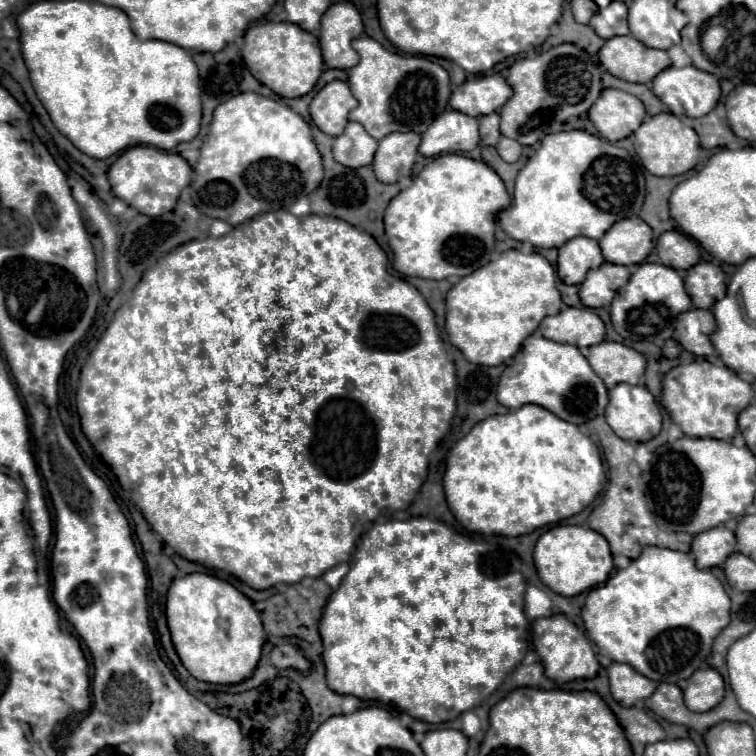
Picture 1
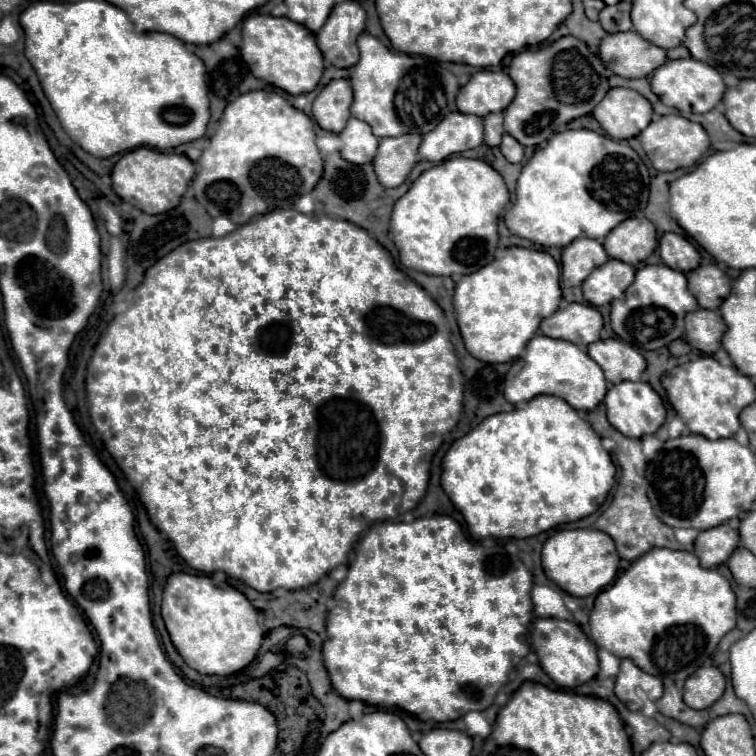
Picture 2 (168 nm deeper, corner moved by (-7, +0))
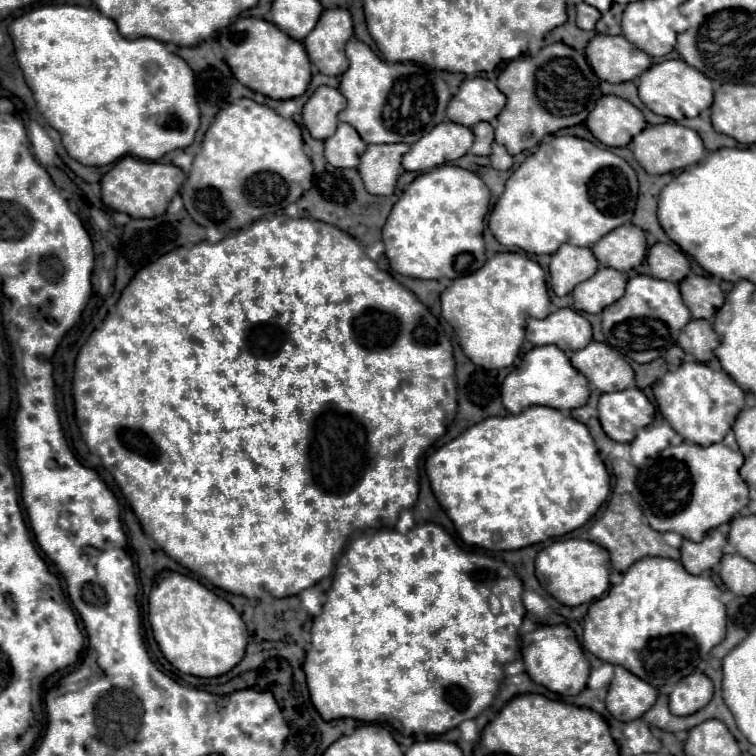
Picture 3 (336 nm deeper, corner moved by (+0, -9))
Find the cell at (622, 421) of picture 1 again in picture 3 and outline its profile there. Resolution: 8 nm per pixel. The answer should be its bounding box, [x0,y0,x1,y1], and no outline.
[598,387,654,443]

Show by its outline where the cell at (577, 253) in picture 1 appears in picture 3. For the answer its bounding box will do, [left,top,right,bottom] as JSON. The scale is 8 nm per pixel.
[550,243,598,297]

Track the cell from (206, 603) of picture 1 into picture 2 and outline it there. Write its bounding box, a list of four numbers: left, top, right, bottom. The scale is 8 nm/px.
[161,574,265,676]

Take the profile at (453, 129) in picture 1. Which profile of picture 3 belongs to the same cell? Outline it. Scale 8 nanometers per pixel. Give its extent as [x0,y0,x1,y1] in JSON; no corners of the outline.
[402,121,474,171]

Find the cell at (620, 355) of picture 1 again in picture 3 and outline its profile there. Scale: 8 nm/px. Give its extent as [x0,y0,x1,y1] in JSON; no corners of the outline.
[570,341,634,393]

